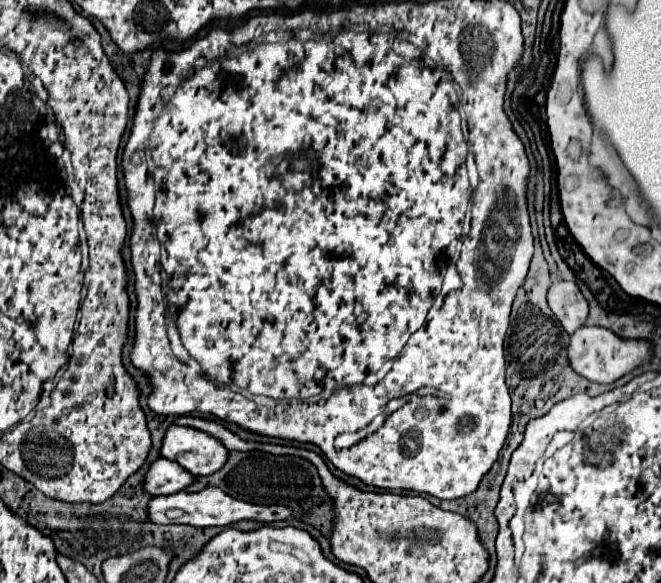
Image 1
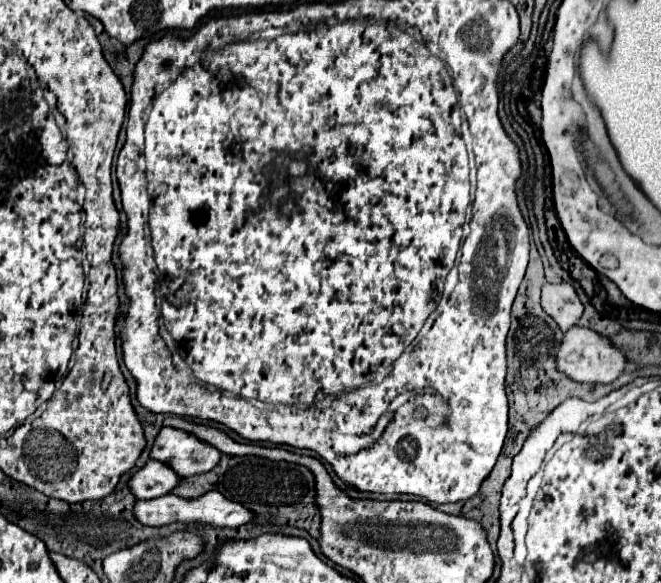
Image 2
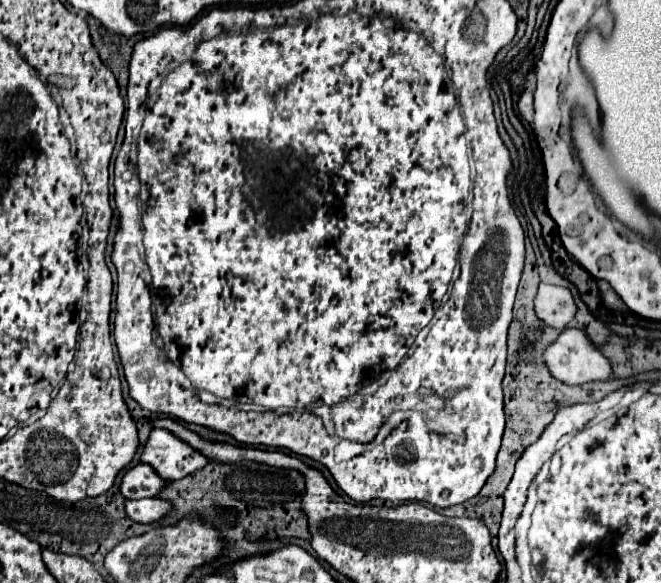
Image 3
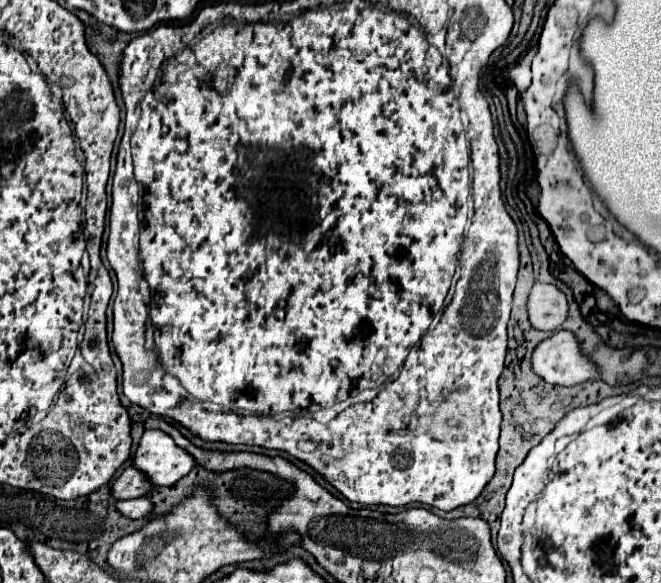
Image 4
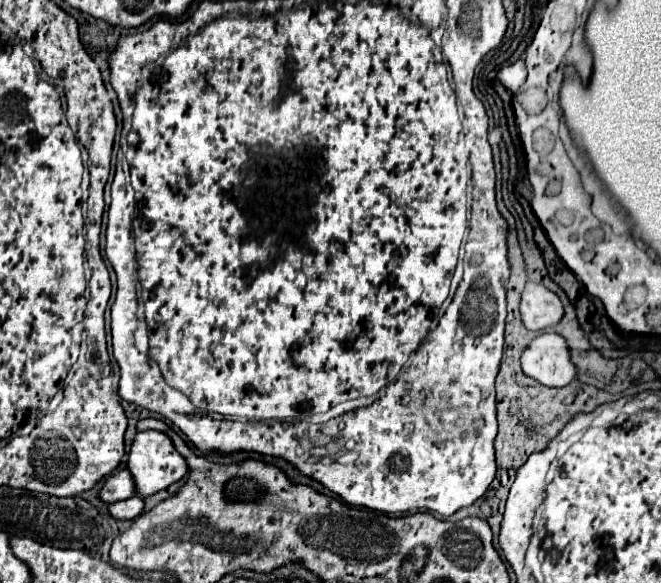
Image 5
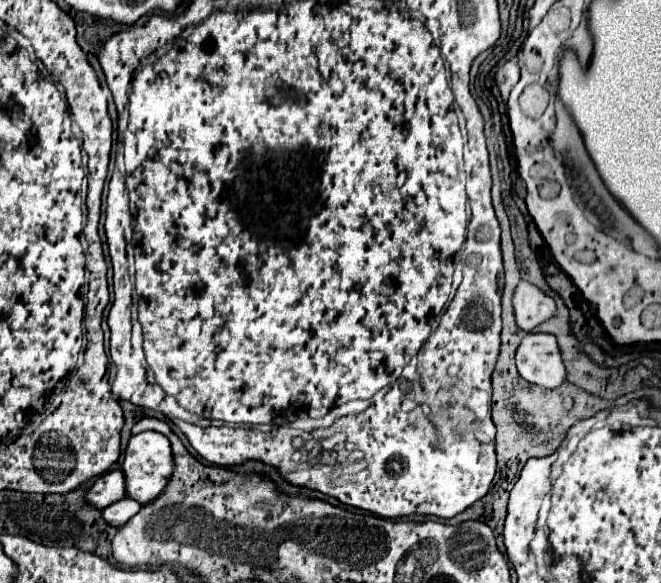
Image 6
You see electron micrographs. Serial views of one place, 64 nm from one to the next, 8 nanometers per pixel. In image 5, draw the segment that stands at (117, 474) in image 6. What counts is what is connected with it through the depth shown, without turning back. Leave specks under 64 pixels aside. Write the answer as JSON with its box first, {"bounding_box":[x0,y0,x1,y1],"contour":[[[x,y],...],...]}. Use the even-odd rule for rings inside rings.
{"bounding_box":[100,468,136,504],"contour":[[[124,468],[124,470],[118,470],[112,476],[108,476],[100,496],[108,504],[118,502],[118,500],[128,500],[128,498],[136,496],[136,482],[134,482],[130,470]]]}

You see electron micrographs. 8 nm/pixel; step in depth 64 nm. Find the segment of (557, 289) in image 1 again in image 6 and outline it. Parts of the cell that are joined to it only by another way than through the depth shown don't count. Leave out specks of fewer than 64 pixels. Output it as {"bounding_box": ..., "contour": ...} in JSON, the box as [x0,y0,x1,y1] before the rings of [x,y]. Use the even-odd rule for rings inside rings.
{"bounding_box":[514,282,556,332],"contour":[[[522,282],[514,292],[514,312],[516,312],[516,324],[522,330],[532,332],[532,328],[556,316],[556,300],[544,294],[538,286]]]}

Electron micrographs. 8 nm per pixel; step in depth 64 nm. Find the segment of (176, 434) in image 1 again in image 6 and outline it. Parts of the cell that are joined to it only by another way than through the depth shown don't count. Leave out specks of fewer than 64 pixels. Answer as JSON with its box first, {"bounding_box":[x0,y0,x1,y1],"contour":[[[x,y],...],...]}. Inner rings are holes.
{"bounding_box":[122,430,176,504],"contour":[[[152,430],[134,434],[128,442],[126,456],[122,462],[122,472],[128,480],[128,498],[136,498],[140,504],[154,500],[168,486],[168,480],[172,478],[174,468],[176,468],[176,462],[172,458],[172,446],[164,434],[152,432]]]}

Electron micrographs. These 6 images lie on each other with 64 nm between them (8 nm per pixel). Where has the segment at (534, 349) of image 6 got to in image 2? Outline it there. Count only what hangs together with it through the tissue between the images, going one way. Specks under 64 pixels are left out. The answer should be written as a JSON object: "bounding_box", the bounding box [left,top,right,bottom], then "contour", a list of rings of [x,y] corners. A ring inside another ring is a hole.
{"bounding_box":[556,326,628,384],"contour":[[[576,326],[576,328],[570,328],[568,334],[564,336],[564,342],[556,352],[556,362],[558,362],[558,370],[566,372],[576,382],[612,384],[624,372],[628,358],[624,354],[624,350],[614,346],[608,336],[592,332],[590,328]]]}

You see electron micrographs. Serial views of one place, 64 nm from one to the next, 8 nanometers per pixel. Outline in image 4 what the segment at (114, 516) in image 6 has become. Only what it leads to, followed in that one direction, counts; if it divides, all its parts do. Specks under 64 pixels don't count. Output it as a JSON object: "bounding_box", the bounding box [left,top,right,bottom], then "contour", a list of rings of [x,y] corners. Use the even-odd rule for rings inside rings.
{"bounding_box":[118,498,154,520],"contour":[[[136,498],[136,500],[122,500],[118,502],[118,508],[124,516],[140,520],[140,518],[148,518],[154,510],[154,504],[148,498]]]}

